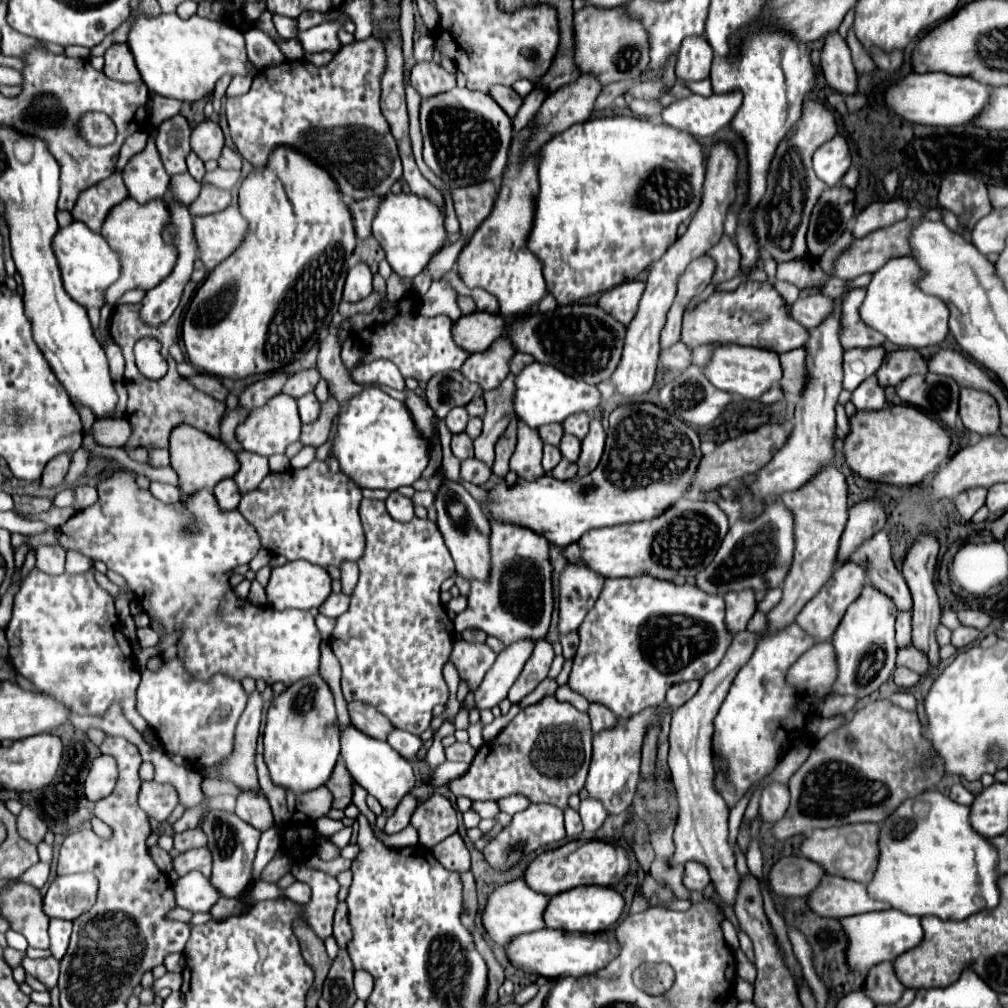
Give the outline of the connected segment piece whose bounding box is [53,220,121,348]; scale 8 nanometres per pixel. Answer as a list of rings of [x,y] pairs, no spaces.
[[[73,222],[69,226],[63,226],[57,230],[53,238],[53,252],[59,262],[61,270],[61,280],[67,290],[67,294],[77,300],[81,306],[87,308],[89,320],[94,334],[101,346],[105,347],[105,339],[99,331],[99,310],[105,304],[103,292],[119,278],[119,256],[109,248],[105,238],[97,232],[91,232],[83,222]]]

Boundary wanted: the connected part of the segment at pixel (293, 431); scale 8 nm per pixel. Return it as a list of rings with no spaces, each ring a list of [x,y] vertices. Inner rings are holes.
[[[277,394],[271,400],[267,400],[267,404],[259,408],[251,408],[245,422],[237,426],[237,442],[245,450],[257,452],[263,456],[283,454],[291,442],[299,440],[299,434],[301,434],[301,420],[297,412],[297,400],[289,394]]]

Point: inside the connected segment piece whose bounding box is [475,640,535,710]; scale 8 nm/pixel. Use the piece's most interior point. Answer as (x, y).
(508, 666)

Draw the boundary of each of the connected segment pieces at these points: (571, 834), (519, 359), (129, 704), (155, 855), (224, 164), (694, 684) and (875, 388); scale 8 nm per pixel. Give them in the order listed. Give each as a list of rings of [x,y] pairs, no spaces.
[[[571,806],[565,808],[565,828],[567,828],[567,840],[575,840],[581,836],[583,832],[583,824],[577,810],[573,810]]]
[[[517,352],[517,354],[513,356],[513,360],[511,360],[511,372],[513,372],[513,374],[519,374],[525,366],[529,366],[529,364],[533,364],[533,362],[535,362],[535,358],[531,358],[531,354]]]
[[[39,568],[27,572],[21,582],[21,588],[13,602],[13,618],[5,630],[9,642],[9,656],[15,670],[33,682],[41,692],[61,700],[73,712],[81,716],[103,716],[113,704],[121,706],[123,716],[141,732],[147,728],[147,722],[135,708],[135,692],[141,682],[141,672],[135,666],[133,650],[129,640],[119,634],[119,618],[115,604],[109,592],[99,588],[93,578],[93,572],[83,574],[61,574],[49,576]]]
[[[155,846],[155,848],[151,848],[151,858],[157,862],[157,866],[163,870],[163,872],[171,872],[173,870],[173,858],[171,858],[171,854],[169,852],[165,852],[163,848],[159,848],[159,846]]]
[[[223,148],[223,152],[221,152],[221,156],[219,156],[219,166],[221,168],[231,168],[231,170],[241,170],[241,156],[235,152],[235,150],[231,150],[231,148]]]
[[[691,680],[691,682],[683,682],[683,684],[675,684],[673,688],[669,688],[667,692],[667,702],[675,708],[683,706],[691,696],[695,696],[695,692],[699,690],[699,680]]]
[[[875,376],[863,380],[851,394],[851,402],[857,410],[879,410],[885,406],[885,392],[875,380]]]

